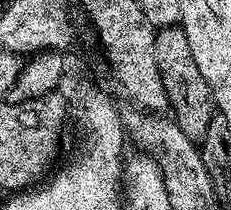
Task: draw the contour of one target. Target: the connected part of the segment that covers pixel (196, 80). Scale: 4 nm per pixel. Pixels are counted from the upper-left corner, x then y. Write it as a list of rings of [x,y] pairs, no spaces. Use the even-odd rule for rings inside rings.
[[[161,26],[156,29],[156,33],[155,62],[161,71],[163,90],[169,99],[168,111],[179,130],[183,130],[189,140],[200,142],[205,139],[207,126],[211,126],[211,118],[215,115],[211,86],[207,86],[207,78],[203,78],[203,74],[199,74],[199,66],[195,66],[191,42],[187,42],[184,28]]]

